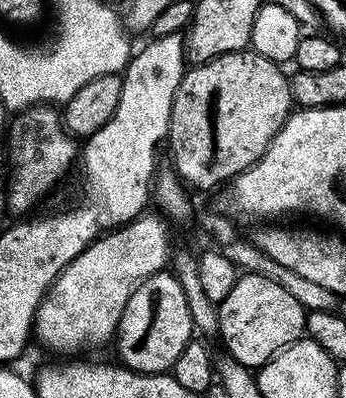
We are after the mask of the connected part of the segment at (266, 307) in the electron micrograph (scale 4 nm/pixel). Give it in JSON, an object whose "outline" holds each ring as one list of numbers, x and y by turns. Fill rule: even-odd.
{"outline":[[245,272,237,276,230,295,220,302,220,337,224,340,227,356,238,359,249,371,259,370,287,345,305,336,306,308,285,286,285,282,264,278,261,274]]}

